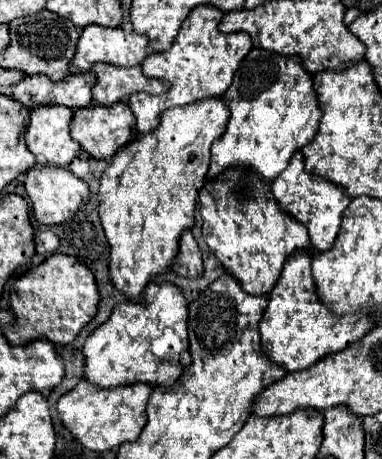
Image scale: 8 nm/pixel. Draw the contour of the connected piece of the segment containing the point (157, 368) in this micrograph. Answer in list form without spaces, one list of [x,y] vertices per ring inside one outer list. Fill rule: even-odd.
[[[163,282],[163,284],[147,284],[143,290],[143,296],[139,302],[121,302],[113,308],[111,318],[101,324],[85,342],[83,354],[85,354],[85,378],[91,380],[93,384],[101,388],[115,388],[123,384],[133,384],[133,382],[147,382],[151,386],[161,384],[161,386],[171,386],[183,372],[183,368],[191,362],[189,356],[189,334],[187,334],[187,320],[189,320],[189,310],[187,310],[187,298],[183,290],[175,284]]]

